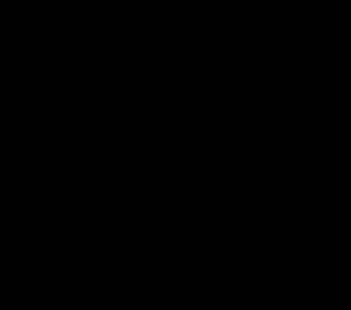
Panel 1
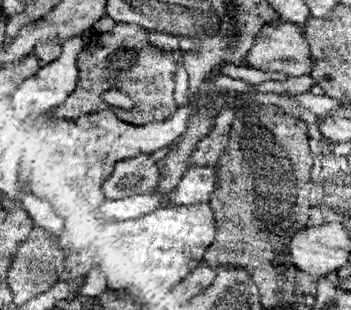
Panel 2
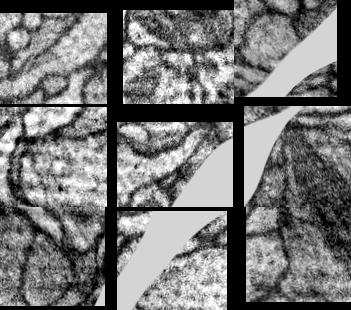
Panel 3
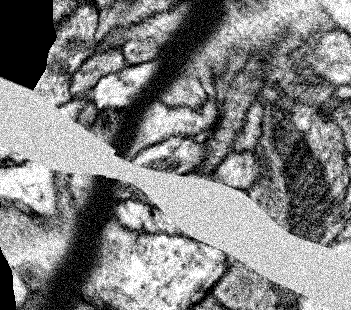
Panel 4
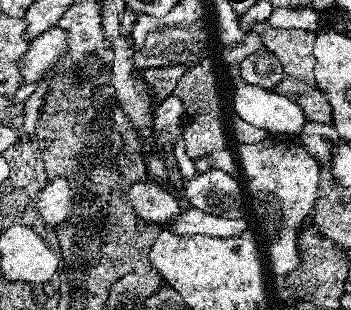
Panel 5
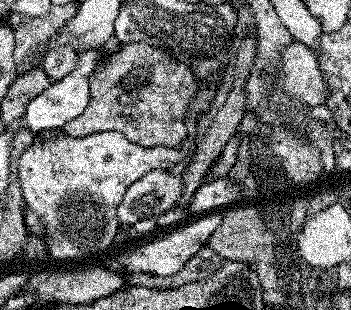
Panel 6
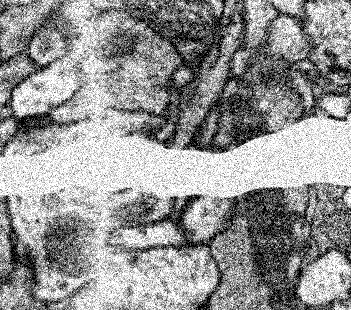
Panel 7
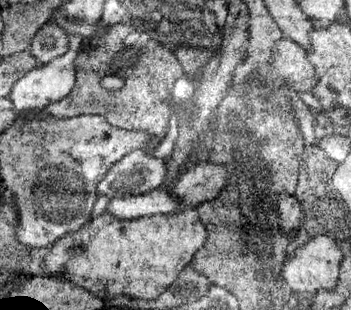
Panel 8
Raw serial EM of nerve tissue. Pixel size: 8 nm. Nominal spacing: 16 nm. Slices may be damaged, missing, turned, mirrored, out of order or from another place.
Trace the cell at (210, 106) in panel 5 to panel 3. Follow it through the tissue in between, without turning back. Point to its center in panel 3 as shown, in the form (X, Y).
(144, 84)

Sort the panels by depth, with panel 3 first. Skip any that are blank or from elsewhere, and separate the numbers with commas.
3, 2, 4, 6, 7, 8, 5

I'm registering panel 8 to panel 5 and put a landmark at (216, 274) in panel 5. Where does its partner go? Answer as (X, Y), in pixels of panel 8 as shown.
(142, 255)

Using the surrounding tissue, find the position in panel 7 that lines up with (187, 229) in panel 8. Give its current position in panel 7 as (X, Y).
(201, 269)

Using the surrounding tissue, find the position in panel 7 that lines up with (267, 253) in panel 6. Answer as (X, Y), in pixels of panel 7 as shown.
(264, 306)

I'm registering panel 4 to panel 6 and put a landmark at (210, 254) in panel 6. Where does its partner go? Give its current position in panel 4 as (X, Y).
(214, 303)

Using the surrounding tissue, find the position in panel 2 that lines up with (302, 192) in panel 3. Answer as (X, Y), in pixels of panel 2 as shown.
(242, 159)

